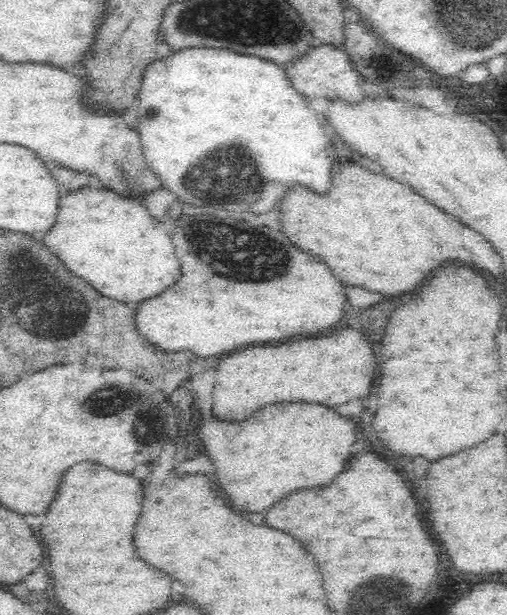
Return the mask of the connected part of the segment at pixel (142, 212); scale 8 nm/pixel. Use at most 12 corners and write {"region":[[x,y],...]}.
{"region":[[60,195],[42,243],[102,295],[138,303],[178,277],[138,197]]}

